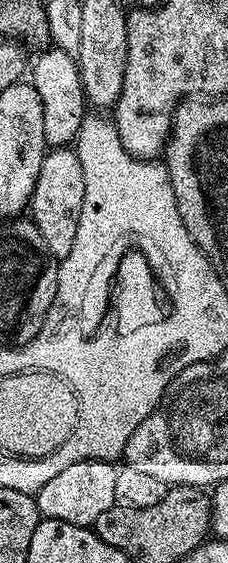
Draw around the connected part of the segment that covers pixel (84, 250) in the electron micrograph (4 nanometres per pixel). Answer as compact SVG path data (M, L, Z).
M85 116L75 138L75 152L83 169L83 201L77 220L75 244L66 257L60 258L57 266L57 290L49 308L53 317L57 317L57 313L80 315L103 312L103 287L109 287L109 274L112 273L114 264L119 263L124 255L125 233L145 231L149 239L155 237L157 241L157 227L179 227L179 223L183 223L175 195L171 191L169 172L165 170L164 164L156 160L140 161L131 156L123 147L117 128L108 116Z

